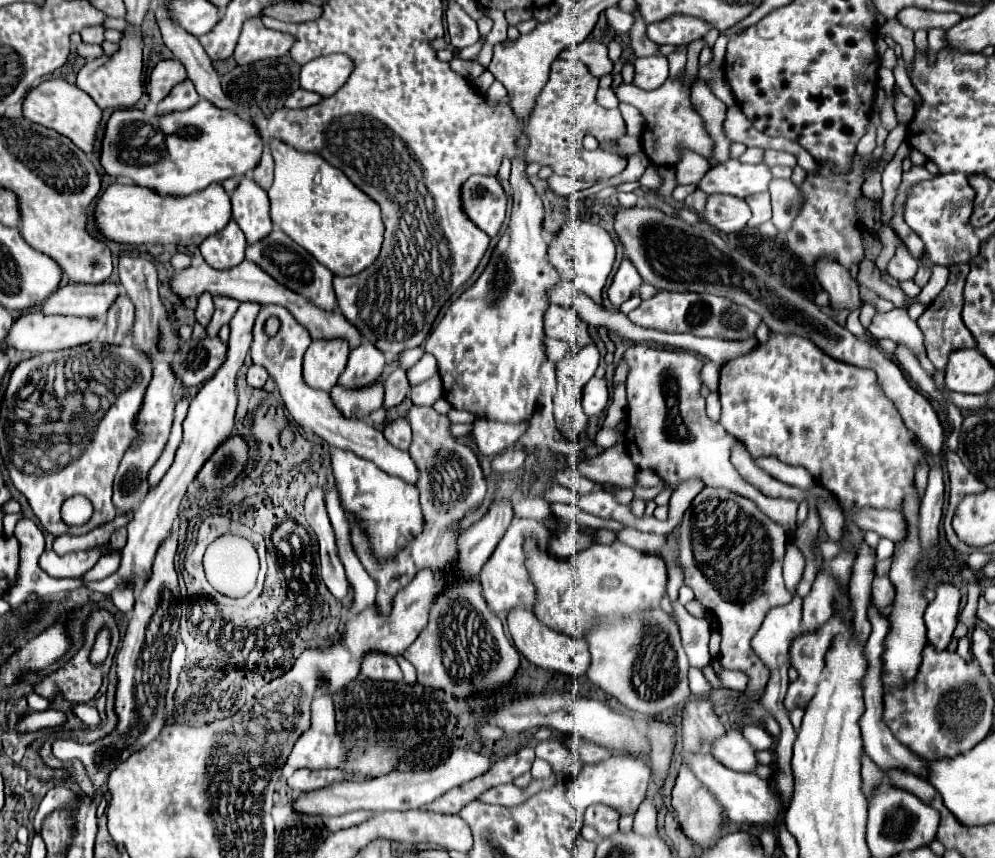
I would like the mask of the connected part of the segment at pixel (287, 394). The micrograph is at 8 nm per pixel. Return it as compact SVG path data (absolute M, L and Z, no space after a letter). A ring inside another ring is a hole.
M267 304L261 306L257 318L255 318L255 326L253 326L253 342L251 342L251 360L263 368L267 368L269 376L277 382L279 394L281 394L281 402L283 406L289 410L289 414L305 428L311 428L319 438L323 438L325 442L337 446L337 448L347 448L351 452L355 452L361 458L367 458L371 462L375 462L381 470L389 472L391 476L397 476L409 484L417 484L419 480L419 470L417 464L411 460L409 452L397 450L395 446L391 446L385 436L381 434L381 430L375 430L373 426L369 426L365 420L359 418L343 418L337 408L331 404L331 398L327 392L309 388L309 384L303 380L303 354L307 350L307 346L311 344L311 336L307 332L307 328L303 328L293 316L291 312L287 312L287 308L283 306L275 306L275 304ZM269 316L277 316L281 320L281 330L277 332L277 336L267 336L263 332L263 324Z

